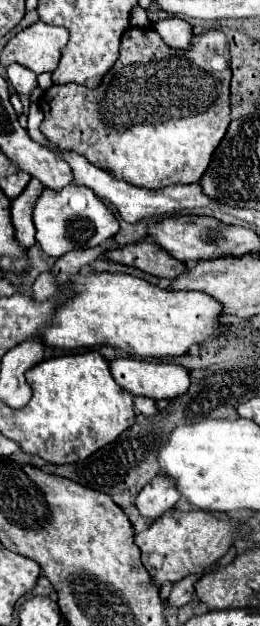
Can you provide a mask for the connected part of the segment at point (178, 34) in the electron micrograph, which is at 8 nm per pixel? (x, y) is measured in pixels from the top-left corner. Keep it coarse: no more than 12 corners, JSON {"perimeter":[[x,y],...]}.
{"perimeter":[[178,16],[152,26],[172,48],[192,44],[192,26]]}

